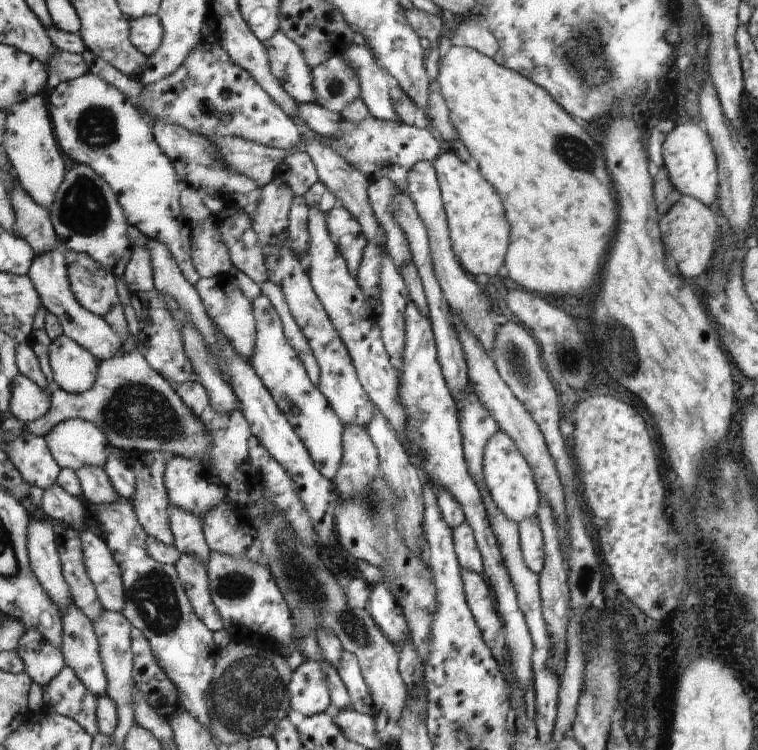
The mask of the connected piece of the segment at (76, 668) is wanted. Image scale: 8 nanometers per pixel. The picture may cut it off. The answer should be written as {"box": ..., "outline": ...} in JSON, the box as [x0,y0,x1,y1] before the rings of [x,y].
{"box":[61,603,108,697],"outline":[[[70,603],[63,612],[64,640],[61,648],[66,667],[70,667],[76,675],[84,682],[89,693],[97,697],[108,694],[108,677],[105,675],[105,667],[101,661],[101,647],[97,640],[96,630],[93,628],[93,621],[83,613],[77,605]]]}

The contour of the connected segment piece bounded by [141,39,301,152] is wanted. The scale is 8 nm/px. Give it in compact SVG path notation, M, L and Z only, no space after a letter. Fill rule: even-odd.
M200 40L190 50L186 60L172 72L152 85L146 85L141 94L141 108L157 121L176 125L207 139L216 137L240 137L259 145L278 147L292 152L301 140L301 132L297 124L278 106L278 103L264 92L264 89L252 80L247 70L232 63L226 51L215 41Z

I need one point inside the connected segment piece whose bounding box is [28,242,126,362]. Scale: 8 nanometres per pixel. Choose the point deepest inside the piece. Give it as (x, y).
(49, 273)

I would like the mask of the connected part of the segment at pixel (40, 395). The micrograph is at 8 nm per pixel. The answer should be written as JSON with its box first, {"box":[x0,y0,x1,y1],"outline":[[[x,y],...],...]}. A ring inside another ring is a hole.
{"box":[9,373,50,424],"outline":[[[20,373],[12,380],[9,412],[18,420],[29,424],[32,420],[41,419],[50,405],[50,390],[43,391]]]}

